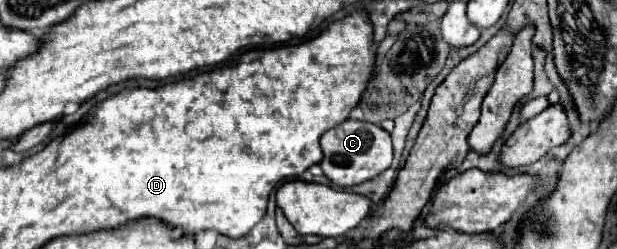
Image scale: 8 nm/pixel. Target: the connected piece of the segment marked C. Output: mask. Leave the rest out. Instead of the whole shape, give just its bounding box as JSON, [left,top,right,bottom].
[320,120,394,186]

